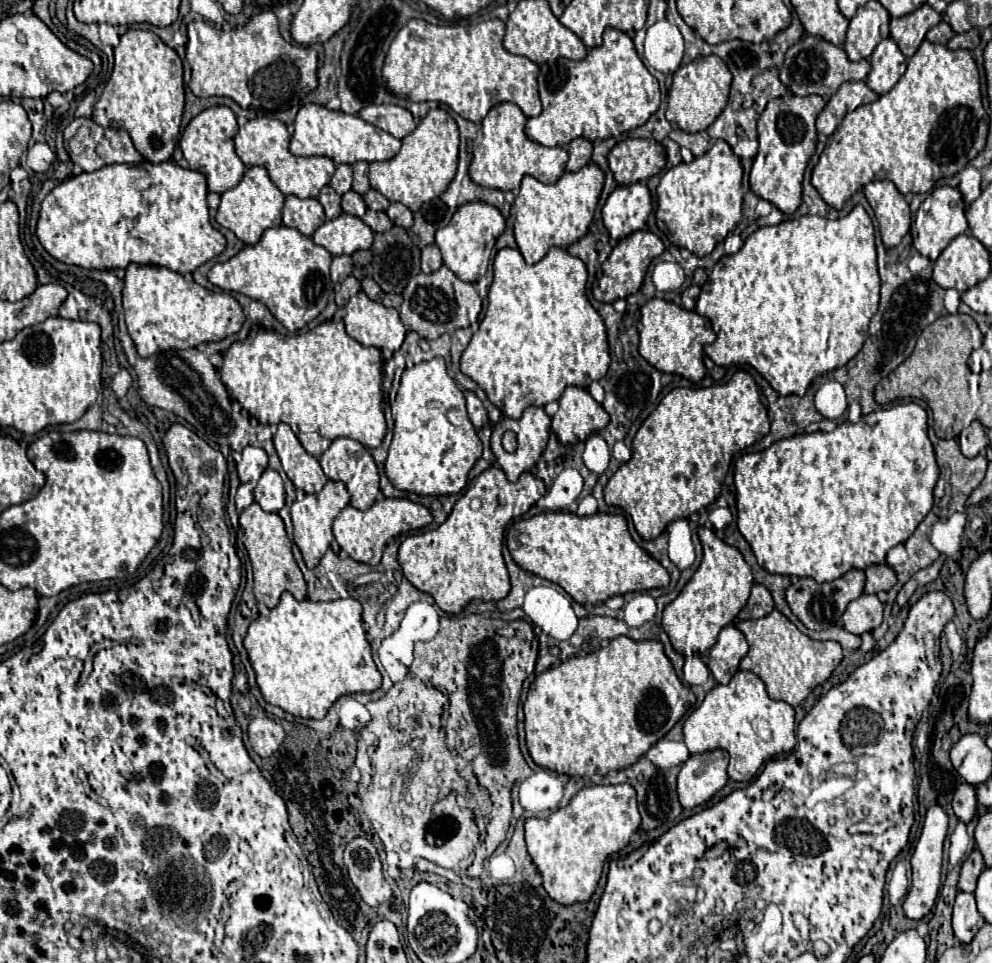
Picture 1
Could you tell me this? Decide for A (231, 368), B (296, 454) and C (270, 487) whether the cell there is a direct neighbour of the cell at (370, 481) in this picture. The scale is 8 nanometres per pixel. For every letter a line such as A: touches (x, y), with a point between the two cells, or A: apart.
A: touches (345, 437)
B: touches (322, 469)
C: apart

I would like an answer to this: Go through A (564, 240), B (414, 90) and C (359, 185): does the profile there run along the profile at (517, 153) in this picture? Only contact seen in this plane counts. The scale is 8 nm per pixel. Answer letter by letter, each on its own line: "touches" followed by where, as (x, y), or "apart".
A: touches (539, 180)
B: touches (502, 103)
C: apart

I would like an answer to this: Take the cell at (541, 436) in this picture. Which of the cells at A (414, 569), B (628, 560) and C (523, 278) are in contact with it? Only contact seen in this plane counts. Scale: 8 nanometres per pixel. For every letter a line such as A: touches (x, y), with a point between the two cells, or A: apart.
A: touches (505, 474)
B: apart
C: touches (523, 412)

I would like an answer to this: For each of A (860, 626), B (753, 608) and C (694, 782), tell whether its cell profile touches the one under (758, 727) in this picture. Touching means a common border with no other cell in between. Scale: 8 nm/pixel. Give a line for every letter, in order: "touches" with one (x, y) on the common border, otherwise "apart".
A: apart
B: apart
C: touches (726, 754)

